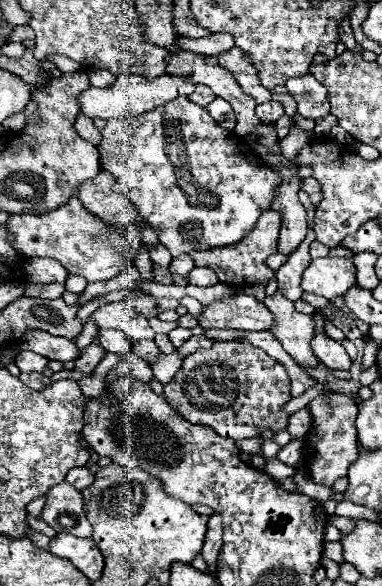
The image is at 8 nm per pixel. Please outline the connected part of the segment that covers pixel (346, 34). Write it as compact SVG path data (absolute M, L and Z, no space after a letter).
M345 19L345 29L339 31L339 37L341 37L341 41L347 45L347 49L357 51L357 53L363 53L363 47L361 47L361 45L355 41L355 37L353 37L353 29L351 29L351 25L349 25L349 19Z

